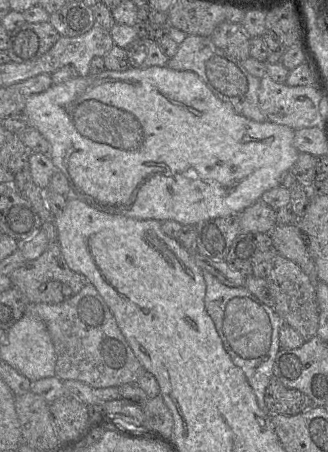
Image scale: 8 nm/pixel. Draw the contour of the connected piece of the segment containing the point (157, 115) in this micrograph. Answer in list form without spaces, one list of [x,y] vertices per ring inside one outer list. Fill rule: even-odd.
[[[168,66],[131,67],[126,71],[105,69],[99,74],[78,76],[60,84],[52,84],[46,91],[28,97],[23,114],[29,126],[36,128],[50,143],[50,158],[57,170],[66,176],[72,197],[97,210],[139,220],[173,220],[185,226],[240,214],[260,200],[264,192],[280,185],[281,177],[290,171],[299,156],[294,146],[295,130],[267,120],[256,122],[236,113],[232,105],[219,99],[196,73],[178,71]]]

